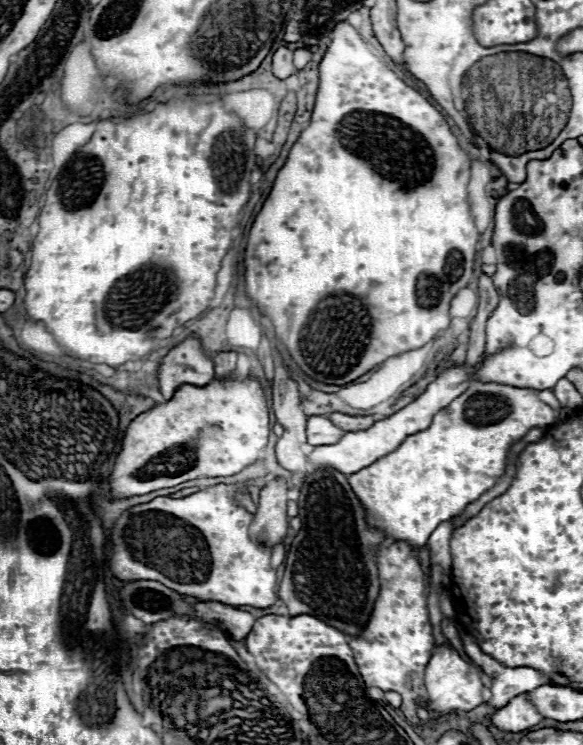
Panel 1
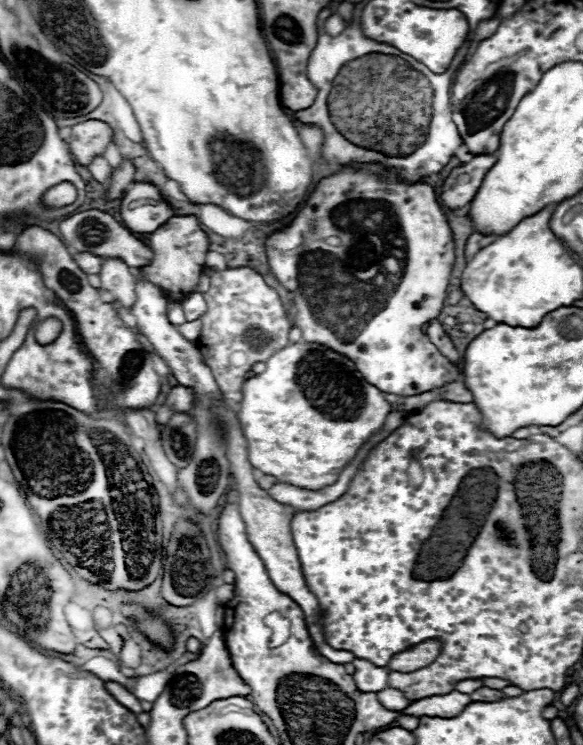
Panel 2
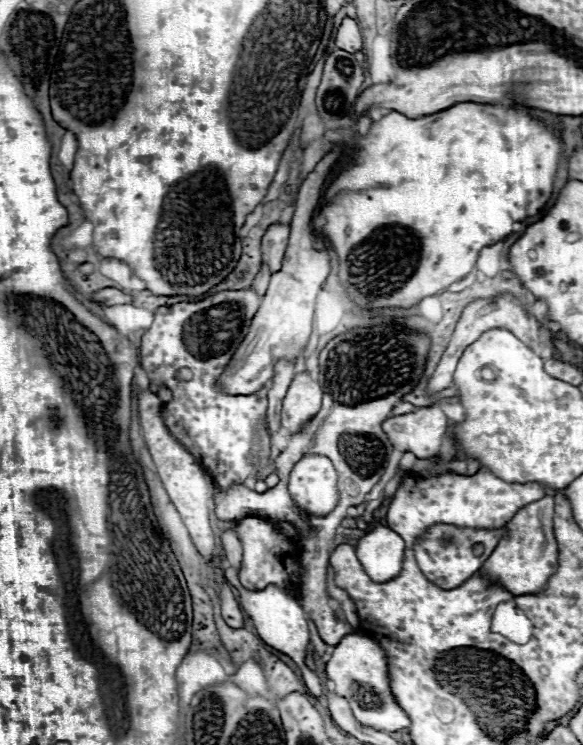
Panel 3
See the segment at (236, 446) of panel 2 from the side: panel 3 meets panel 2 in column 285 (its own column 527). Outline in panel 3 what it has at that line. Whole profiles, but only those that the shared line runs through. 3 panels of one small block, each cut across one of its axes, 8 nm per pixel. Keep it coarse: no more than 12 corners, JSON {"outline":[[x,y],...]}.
{"outline":[[554,498],[506,524],[482,572],[538,594],[558,564]]}

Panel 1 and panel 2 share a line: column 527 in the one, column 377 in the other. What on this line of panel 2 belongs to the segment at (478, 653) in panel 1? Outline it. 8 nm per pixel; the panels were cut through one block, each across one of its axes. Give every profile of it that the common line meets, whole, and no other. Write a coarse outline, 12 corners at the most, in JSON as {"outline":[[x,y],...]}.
{"outline":[[354,660],[360,692],[388,688],[388,670],[368,660]]}

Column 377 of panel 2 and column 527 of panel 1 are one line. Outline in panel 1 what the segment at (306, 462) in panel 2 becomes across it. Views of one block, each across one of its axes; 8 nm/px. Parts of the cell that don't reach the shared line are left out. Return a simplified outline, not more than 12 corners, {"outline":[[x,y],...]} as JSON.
{"outline":[[482,274],[470,388],[430,428],[348,476],[368,522],[424,546],[504,476],[558,412],[538,390],[482,382]]}

